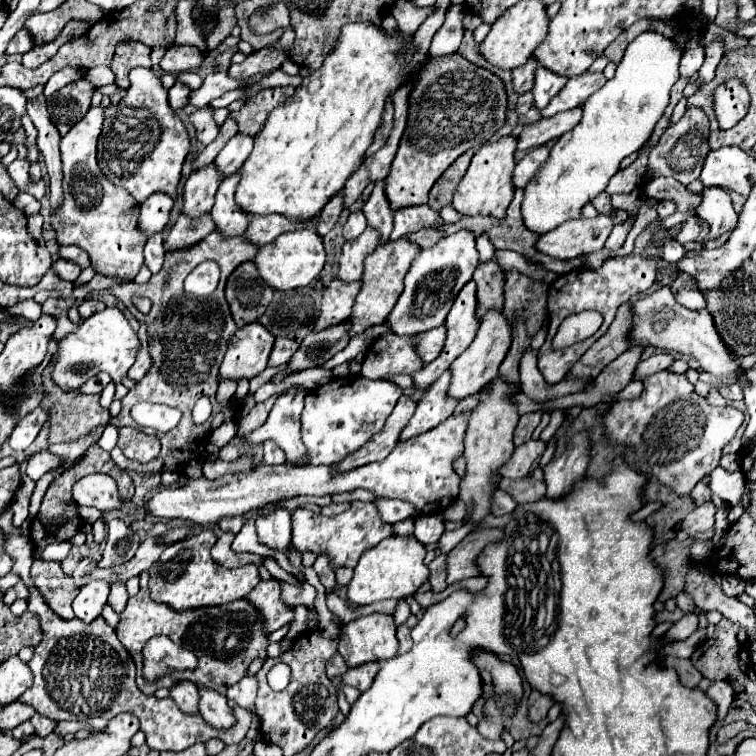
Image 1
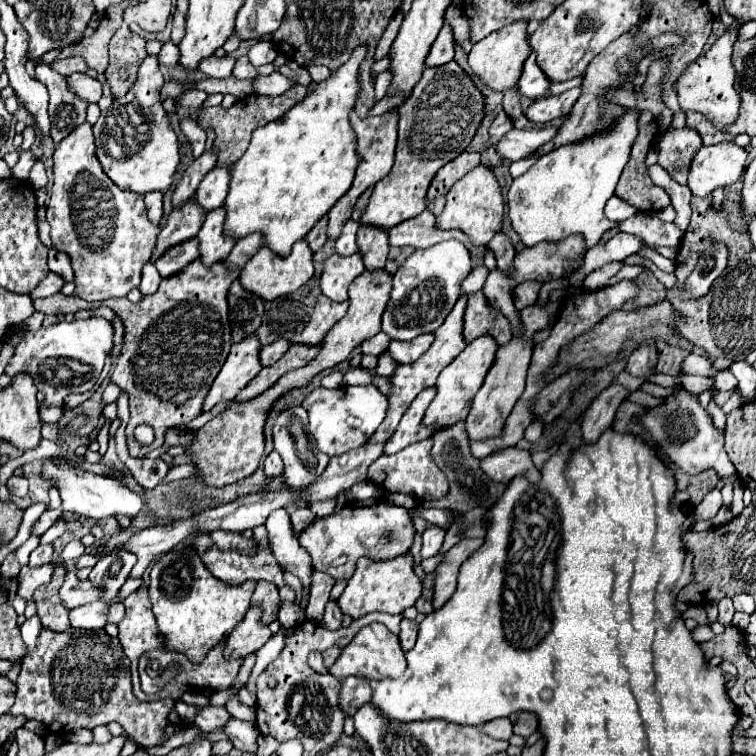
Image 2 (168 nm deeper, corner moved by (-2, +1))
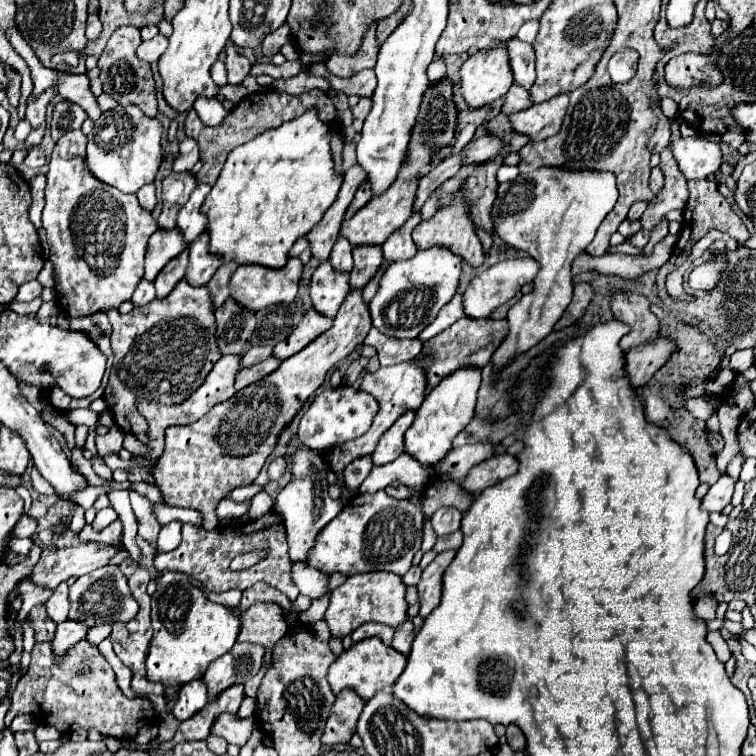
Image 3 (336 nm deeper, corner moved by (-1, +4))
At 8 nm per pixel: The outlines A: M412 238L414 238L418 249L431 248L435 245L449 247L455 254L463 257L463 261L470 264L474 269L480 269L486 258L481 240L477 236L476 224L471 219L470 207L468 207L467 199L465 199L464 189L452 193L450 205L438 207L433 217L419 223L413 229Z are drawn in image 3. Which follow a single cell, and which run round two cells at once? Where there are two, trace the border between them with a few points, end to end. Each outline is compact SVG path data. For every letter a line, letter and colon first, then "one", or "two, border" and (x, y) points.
A: one

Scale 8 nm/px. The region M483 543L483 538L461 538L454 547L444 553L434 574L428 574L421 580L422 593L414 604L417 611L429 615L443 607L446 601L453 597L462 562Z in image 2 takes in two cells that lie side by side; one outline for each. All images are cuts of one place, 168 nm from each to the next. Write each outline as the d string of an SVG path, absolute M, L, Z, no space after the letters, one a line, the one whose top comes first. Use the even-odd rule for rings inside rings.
M461 538L454 547L446 551L442 561L437 565L433 581L433 611L440 609L456 591L457 578L462 562L484 543L483 538Z
M428 574L421 580L422 593L420 598L417 599L414 607L420 613L424 613L424 615L429 615L429 613L433 613L433 581L435 579L435 574Z

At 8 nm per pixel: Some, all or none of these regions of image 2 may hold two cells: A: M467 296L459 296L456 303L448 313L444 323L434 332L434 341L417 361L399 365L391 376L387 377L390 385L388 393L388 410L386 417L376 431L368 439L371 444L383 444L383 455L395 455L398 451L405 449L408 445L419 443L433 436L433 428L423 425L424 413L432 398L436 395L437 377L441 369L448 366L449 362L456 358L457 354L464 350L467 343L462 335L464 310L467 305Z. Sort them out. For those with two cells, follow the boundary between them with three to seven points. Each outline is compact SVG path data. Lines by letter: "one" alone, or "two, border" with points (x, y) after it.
A: two, border (435, 386), (424, 388), (411, 401), (401, 415), (401, 419), (391, 435), (382, 443)

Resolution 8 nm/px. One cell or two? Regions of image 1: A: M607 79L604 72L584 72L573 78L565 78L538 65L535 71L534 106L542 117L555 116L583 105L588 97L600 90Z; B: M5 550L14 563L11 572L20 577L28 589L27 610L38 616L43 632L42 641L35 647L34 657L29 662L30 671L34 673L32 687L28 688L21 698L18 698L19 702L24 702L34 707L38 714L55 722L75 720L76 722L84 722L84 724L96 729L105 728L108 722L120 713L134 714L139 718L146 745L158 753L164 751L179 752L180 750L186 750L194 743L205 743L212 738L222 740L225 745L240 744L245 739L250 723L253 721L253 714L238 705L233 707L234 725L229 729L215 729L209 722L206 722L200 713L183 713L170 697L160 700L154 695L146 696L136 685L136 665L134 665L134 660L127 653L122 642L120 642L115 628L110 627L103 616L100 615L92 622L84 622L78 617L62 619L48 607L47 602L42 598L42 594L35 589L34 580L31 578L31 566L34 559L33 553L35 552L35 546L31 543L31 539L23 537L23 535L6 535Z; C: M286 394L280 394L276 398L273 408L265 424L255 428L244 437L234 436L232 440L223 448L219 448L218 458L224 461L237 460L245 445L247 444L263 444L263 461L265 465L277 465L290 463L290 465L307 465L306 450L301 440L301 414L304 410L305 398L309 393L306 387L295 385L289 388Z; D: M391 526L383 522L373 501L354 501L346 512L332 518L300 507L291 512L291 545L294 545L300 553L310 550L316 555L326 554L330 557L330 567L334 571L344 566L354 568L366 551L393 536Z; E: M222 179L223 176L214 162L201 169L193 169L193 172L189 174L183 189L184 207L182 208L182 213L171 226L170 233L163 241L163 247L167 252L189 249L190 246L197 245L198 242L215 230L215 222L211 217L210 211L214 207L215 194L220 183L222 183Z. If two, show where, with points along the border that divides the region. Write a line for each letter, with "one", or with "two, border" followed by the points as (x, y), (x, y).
A: two, border (569, 78), (555, 95), (541, 111)
B: one
C: two, border (262, 443), (265, 440), (272, 440), (285, 454), (286, 462)
D: one
E: two, border (209, 211), (205, 211), (197, 217), (182, 213)

